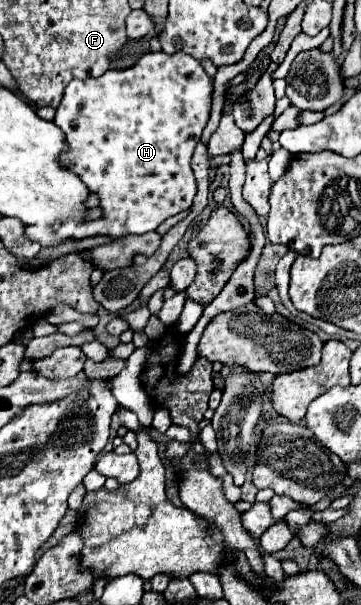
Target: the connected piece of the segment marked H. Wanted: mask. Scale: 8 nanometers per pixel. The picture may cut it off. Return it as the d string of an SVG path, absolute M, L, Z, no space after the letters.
M149 52L149 54L141 56L139 62L135 66L131 66L131 68L107 70L103 76L91 78L91 80L71 80L67 84L65 92L63 92L63 98L61 98L61 104L57 108L53 124L57 124L63 130L65 140L67 140L67 156L63 156L63 160L71 160L71 168L75 168L77 176L81 176L81 180L87 184L89 192L99 194L99 202L101 202L101 208L103 208L103 218L91 222L89 232L83 232L83 234L75 234L75 232L67 232L67 230L63 234L61 228L49 230L49 228L43 228L43 226L25 226L25 238L35 240L41 246L51 246L51 244L59 244L59 242L63 242L67 238L85 238L85 236L95 236L95 234L109 234L111 238L121 238L121 236L127 236L127 234L145 234L145 232L155 230L169 216L175 216L181 210L191 208L193 196L197 192L193 170L191 170L191 154L193 154L193 148L199 142L201 132L203 132L203 128L205 128L205 124L209 120L209 112L211 112L211 82L209 82L209 76L201 68L199 60L195 60L195 58L191 58L189 54L183 54L183 52L177 52L177 54Z

